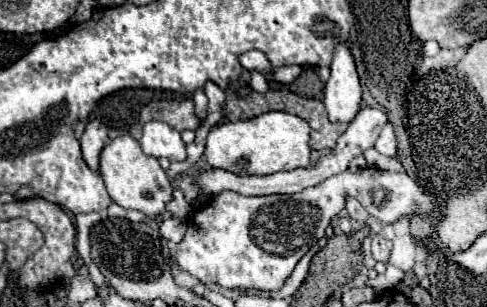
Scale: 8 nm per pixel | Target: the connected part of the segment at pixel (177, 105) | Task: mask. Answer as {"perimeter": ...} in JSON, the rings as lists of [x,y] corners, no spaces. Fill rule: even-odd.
{"perimeter":[[[190,98],[150,102],[140,112],[140,124],[144,124],[146,120],[166,122],[172,128],[176,128],[178,132],[182,132],[182,130],[198,130],[202,126],[202,120],[196,116],[194,102]]]}

